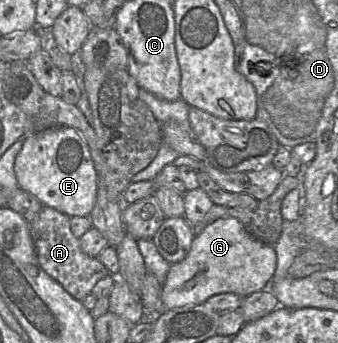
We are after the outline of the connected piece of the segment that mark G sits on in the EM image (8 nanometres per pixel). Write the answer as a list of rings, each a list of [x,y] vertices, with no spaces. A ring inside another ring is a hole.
[[[217,219],[194,236],[191,248],[182,261],[171,264],[162,284],[163,311],[199,305],[222,293],[234,293],[245,298],[269,287],[276,264],[273,246],[249,234],[238,219]]]

